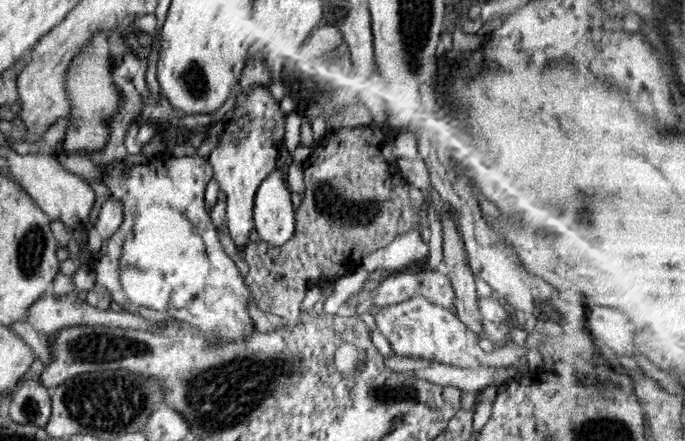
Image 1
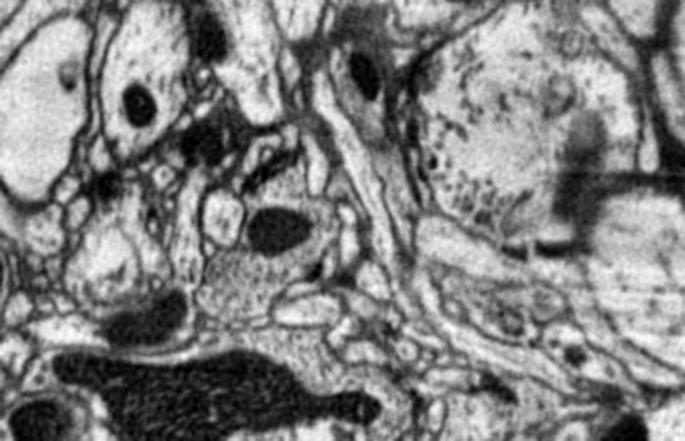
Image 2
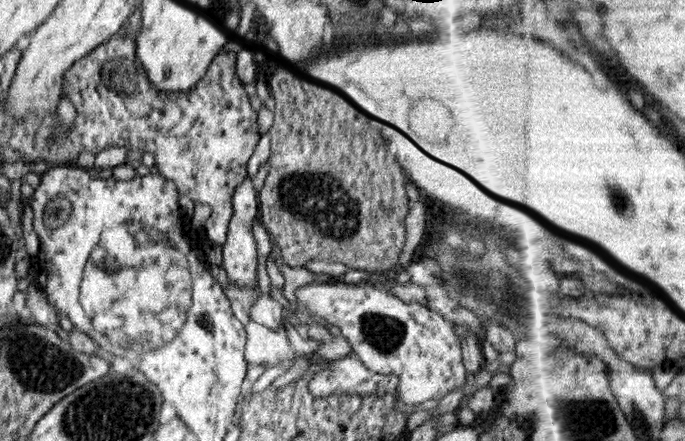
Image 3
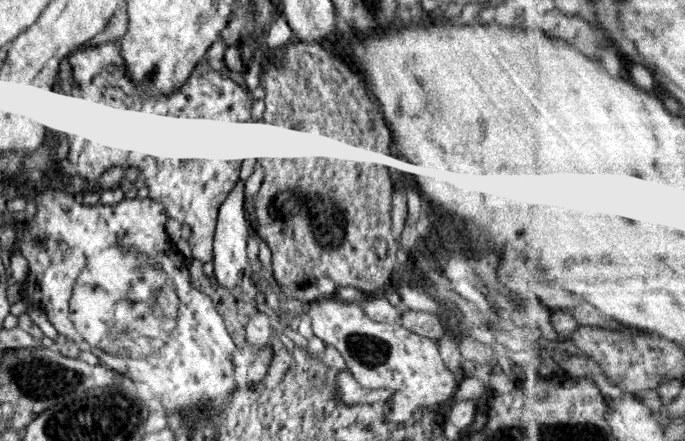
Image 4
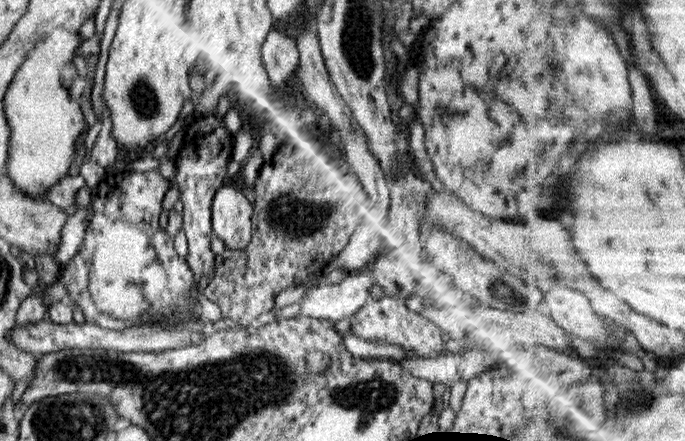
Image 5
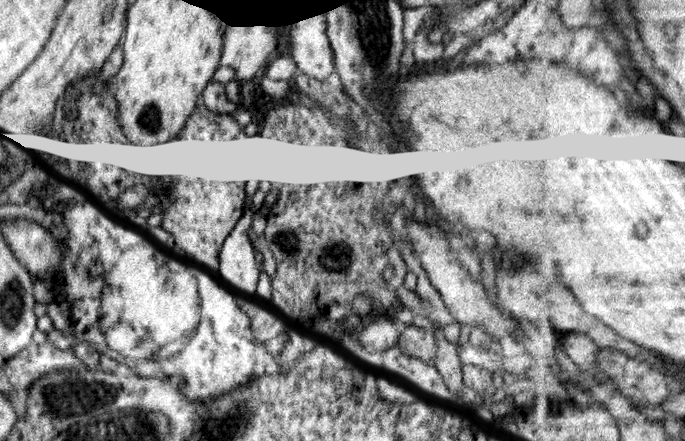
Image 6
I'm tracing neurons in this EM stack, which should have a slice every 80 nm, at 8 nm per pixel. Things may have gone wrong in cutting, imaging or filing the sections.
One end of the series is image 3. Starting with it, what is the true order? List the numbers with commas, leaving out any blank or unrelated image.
3, 4, 6, 1, 5, 2

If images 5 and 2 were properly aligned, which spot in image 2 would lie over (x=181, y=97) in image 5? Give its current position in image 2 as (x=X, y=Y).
(x=181, y=102)

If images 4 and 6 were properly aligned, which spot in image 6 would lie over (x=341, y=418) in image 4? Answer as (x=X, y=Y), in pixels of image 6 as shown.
(x=372, y=426)

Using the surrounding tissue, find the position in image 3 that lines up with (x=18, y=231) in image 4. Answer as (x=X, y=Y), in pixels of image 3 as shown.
(x=30, y=202)

